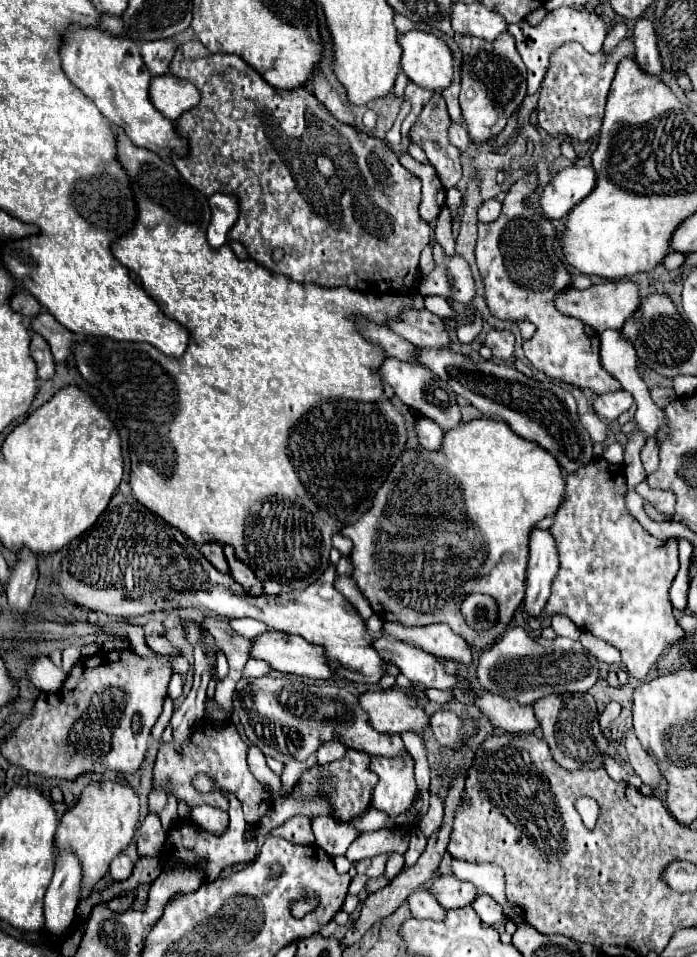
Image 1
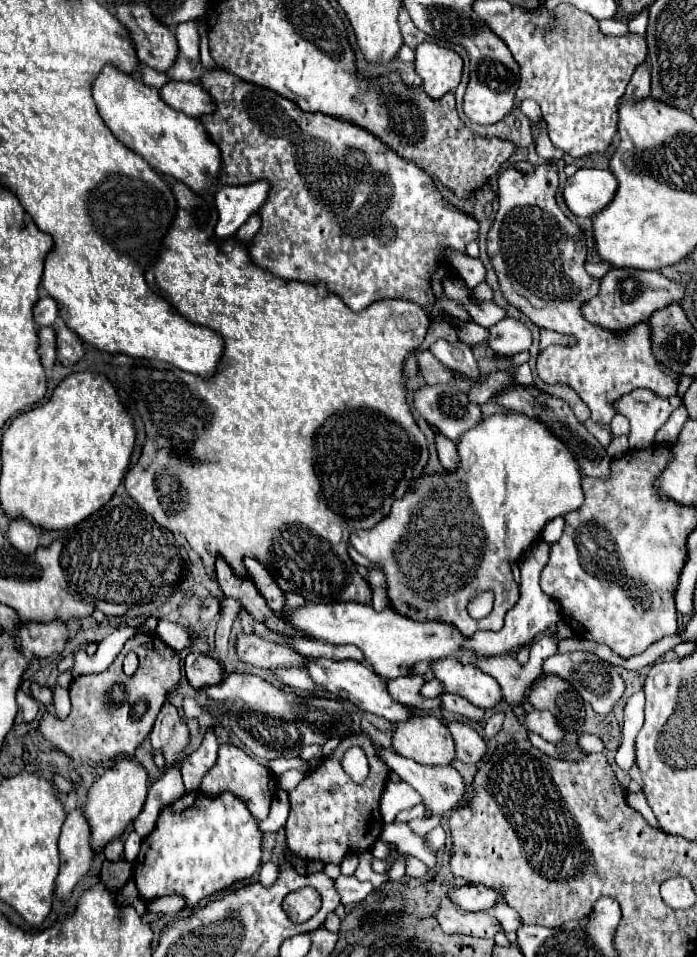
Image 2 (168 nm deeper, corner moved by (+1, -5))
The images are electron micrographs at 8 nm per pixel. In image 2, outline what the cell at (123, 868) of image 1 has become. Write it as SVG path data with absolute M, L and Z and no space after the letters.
M117 839L117 841L109 843L103 853L105 853L107 861L121 861L121 855L123 855L123 841Z

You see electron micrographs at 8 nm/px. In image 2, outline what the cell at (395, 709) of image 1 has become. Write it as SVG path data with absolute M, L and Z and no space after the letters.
M413 715L407 721L395 723L393 749L423 765L449 765L455 753L451 733L445 729L445 723L433 715Z

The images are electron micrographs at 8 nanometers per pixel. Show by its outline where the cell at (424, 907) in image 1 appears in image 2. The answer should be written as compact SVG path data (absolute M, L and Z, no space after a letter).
M447 899L435 909L435 919L443 933L447 935L473 935L473 937L493 937L497 931L501 931L501 925L493 915L487 911L479 913L467 913L461 911L458 905Z

